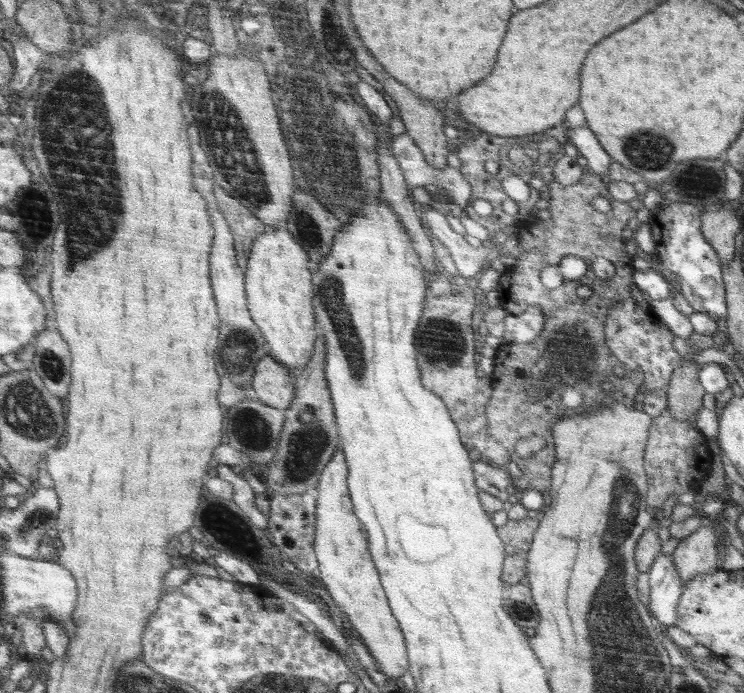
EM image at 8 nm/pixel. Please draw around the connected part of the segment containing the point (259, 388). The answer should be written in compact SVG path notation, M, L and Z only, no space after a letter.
M270 355L262 357L255 366L251 388L257 401L284 412L295 399L290 370L278 361L274 362Z

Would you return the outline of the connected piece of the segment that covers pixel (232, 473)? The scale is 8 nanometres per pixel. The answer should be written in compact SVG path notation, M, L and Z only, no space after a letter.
M224 465L224 480L227 480L233 486L233 497L231 498L240 510L244 512L244 515L251 521L254 526L258 528L267 528L267 520L262 515L262 512L256 508L254 503L255 493L252 487L248 485L248 481L240 474L237 468Z

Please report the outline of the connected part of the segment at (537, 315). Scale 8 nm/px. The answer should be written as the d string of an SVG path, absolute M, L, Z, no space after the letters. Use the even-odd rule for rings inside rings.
M538 307L527 308L522 314L507 314L504 319L504 336L512 345L534 341L541 333L547 316Z

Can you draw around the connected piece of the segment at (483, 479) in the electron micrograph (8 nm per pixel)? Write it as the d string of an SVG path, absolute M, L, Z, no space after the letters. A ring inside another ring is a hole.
M480 459L475 462L476 482L479 490L483 490L502 502L509 500L510 494L506 491L506 487L510 484L508 474L502 470L500 466L493 466L486 459Z

